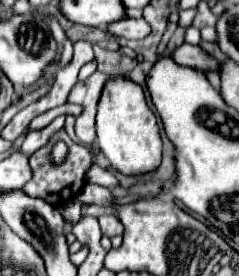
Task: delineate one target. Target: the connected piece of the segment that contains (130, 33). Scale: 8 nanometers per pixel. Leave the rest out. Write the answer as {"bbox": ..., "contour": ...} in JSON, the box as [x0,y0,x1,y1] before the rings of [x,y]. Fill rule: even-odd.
{"bbox":[107,17,151,39],"contour":[[[139,17],[139,19],[121,19],[115,21],[107,27],[107,31],[115,37],[125,37],[125,39],[145,39],[151,33],[149,23]]]}

